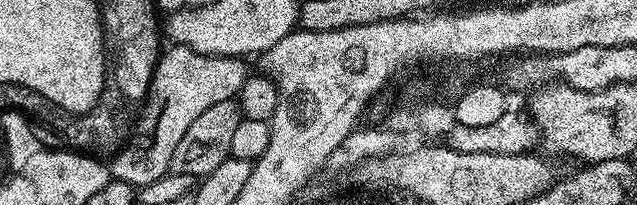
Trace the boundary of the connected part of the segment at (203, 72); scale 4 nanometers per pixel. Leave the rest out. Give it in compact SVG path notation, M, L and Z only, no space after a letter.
M172 45L171 50L164 49L159 55L159 63L155 65L155 75L151 78L151 88L147 91L143 109L143 142L128 141L118 154L110 159L111 177L116 182L124 182L136 188L153 184L153 180L161 180L171 169L173 152L177 143L185 137L185 131L201 116L201 112L213 108L213 104L230 102L238 95L239 90L249 77L246 61L243 58L222 58L219 54L199 54L188 46Z

